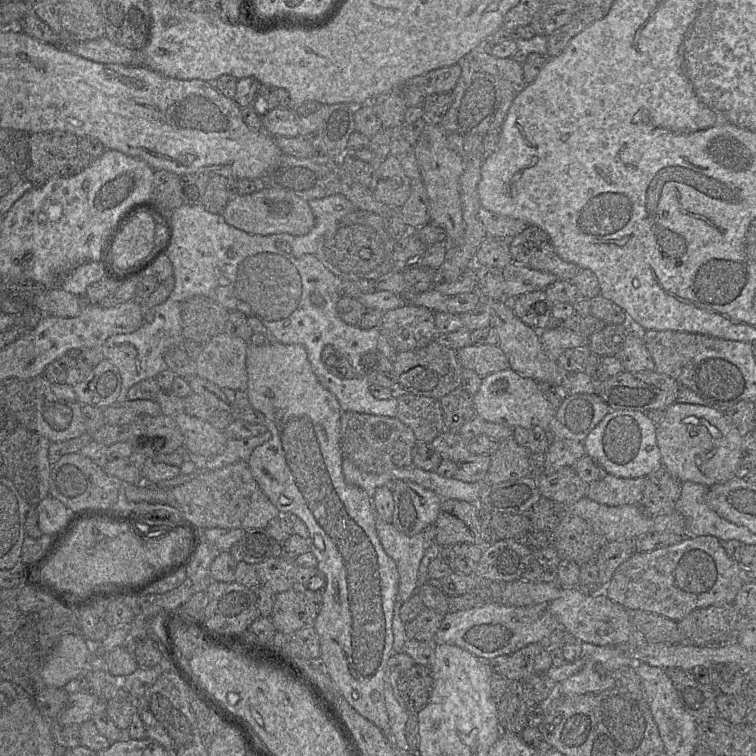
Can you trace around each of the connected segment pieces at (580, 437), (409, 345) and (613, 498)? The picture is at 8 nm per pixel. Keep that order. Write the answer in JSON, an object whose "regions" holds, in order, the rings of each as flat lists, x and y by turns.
{"regions":[[[597,394,565,395,550,424,551,439,582,442,609,412]],[[404,304,384,312,380,331,397,352,421,349,438,335,435,312,424,306]],[[604,473,599,480,588,483,585,497,608,506,636,504,645,487,645,480,645,477,624,478]]]}

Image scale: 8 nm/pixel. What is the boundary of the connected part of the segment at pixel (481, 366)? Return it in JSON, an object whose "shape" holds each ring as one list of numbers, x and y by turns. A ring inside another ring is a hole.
{"shape":[[470,344,456,350,463,369,474,371,480,377,509,369,506,354,498,345]]}

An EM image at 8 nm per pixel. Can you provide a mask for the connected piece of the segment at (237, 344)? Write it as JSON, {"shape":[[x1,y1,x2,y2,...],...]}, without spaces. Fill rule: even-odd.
{"shape":[[226,332,212,337,195,359,197,375,220,388,247,391,247,347,248,342]]}

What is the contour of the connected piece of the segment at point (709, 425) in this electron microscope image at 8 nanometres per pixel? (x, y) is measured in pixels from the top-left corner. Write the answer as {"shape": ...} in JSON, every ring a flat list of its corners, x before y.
{"shape":[[675,402,665,409,665,417,655,425,661,464,680,482,689,481,710,487,740,475,743,430,733,425,723,411,702,405]]}

